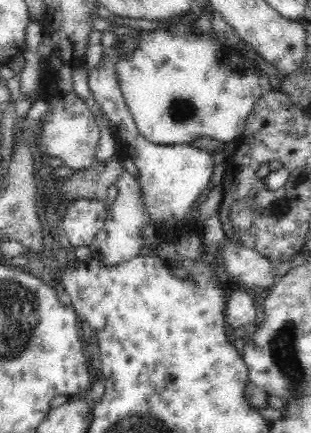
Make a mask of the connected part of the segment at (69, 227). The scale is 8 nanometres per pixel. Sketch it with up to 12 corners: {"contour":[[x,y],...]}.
{"contour":[[77,199],[64,217],[64,242],[89,247],[106,202]]}

